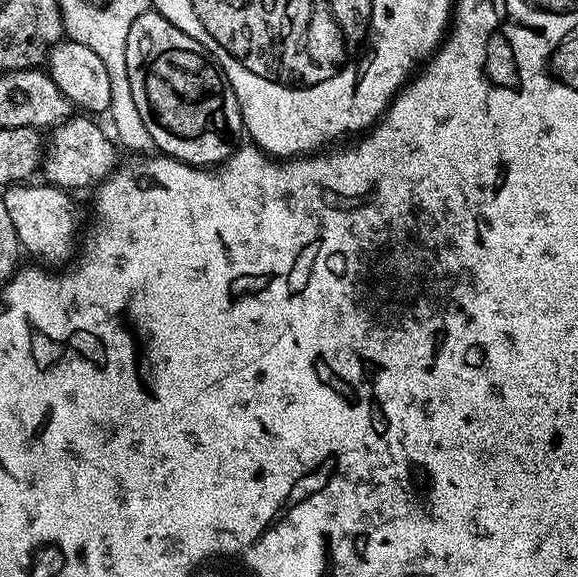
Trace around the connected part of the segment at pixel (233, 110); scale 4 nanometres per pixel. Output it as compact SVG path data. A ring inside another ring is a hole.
M146 11L130 26L126 74L130 74L134 106L138 106L153 145L161 153L183 164L219 166L241 143L244 119L220 65L190 34L182 34L160 12Z

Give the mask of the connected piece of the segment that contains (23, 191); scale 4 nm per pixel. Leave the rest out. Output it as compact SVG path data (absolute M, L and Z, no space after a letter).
M47 182L29 183L27 186L12 186L3 193L6 210L10 210L10 222L14 222L14 230L20 239L21 249L40 260L49 260L52 264L60 264L72 252L72 243L76 240L76 212L72 209L72 200L67 191Z

